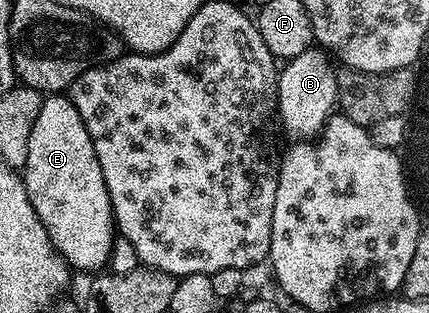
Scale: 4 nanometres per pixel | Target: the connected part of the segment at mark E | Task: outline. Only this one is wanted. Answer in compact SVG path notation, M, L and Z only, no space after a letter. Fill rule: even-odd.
M44 96L41 111L37 111L37 123L33 123L33 131L29 134L29 159L21 176L33 211L37 211L56 253L68 266L72 270L106 266L117 240L115 212L111 209L109 191L105 187L105 175L101 175L101 163L97 163L97 151L93 151L93 139L70 96Z

